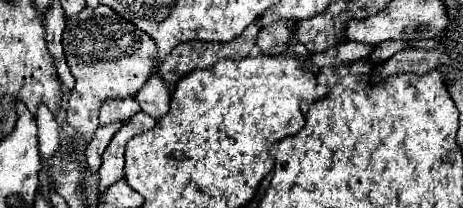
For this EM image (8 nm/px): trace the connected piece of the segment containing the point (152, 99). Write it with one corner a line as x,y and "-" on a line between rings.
159,75
151,77
147,85
143,85
141,91
135,95
135,99
141,105
141,111
155,119
161,119
169,111
169,91
165,89

